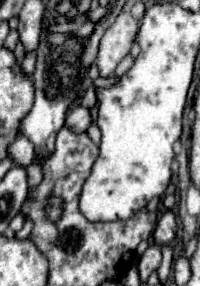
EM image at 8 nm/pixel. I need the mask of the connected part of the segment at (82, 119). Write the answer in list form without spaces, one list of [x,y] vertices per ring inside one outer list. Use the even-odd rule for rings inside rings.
[[[82,106],[70,110],[68,116],[66,116],[66,126],[72,128],[72,132],[86,132],[88,126],[90,126],[90,122],[92,122],[90,110],[82,108]]]

